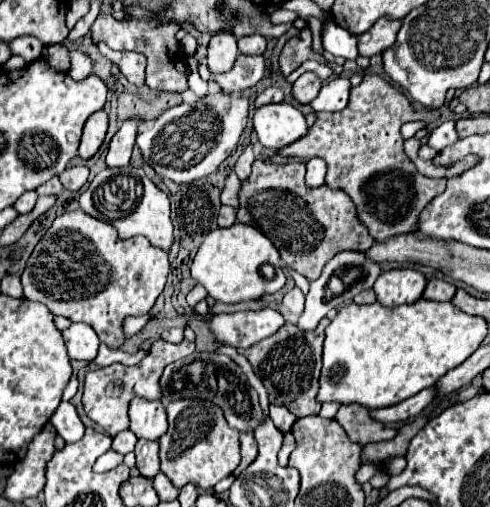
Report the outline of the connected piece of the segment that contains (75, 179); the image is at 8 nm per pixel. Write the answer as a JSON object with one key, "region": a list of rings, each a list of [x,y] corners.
{"region":[[[82,165],[80,167],[68,167],[58,177],[60,177],[60,183],[64,185],[64,189],[78,191],[88,179],[88,167],[82,167]]]}

